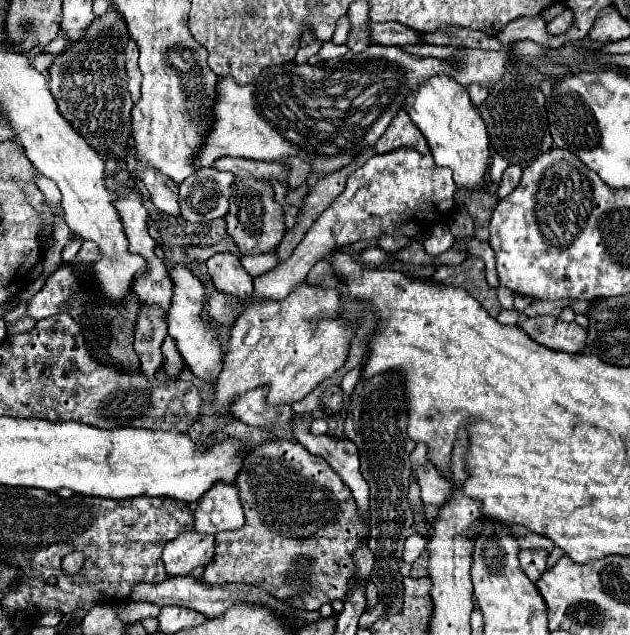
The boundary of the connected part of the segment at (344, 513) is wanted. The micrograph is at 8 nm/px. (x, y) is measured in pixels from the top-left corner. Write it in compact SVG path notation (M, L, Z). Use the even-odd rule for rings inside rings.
M267 439L245 455L235 485L241 493L245 525L237 531L215 535L215 557L205 567L201 581L207 585L247 583L265 587L277 599L305 611L317 611L333 599L345 599L349 581L355 575L353 553L363 537L363 525L351 491L331 465L323 457L311 455L297 441Z

